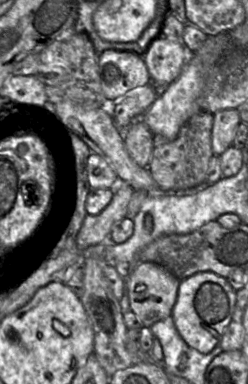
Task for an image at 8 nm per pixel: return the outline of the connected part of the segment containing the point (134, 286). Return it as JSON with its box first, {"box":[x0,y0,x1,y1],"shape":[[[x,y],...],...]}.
{"box":[124,261,180,327],"shape":[[[151,261],[139,262],[124,280],[130,309],[144,326],[151,327],[172,314],[180,280],[168,269]]]}

